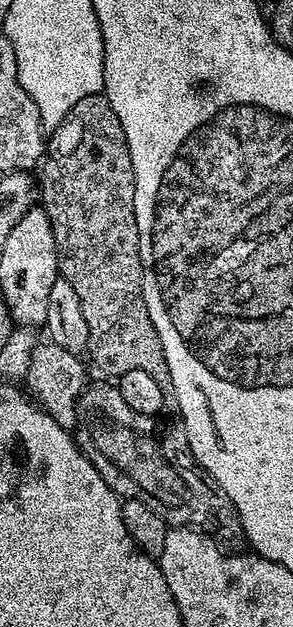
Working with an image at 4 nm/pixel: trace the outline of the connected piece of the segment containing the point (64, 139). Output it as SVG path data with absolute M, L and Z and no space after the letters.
M105 95L89 96L80 98L72 110L60 122L60 126L49 133L44 159L40 164L40 207L48 214L48 222L52 222L52 234L56 238L58 247L58 271L61 279L67 280L76 290L76 295L80 298L80 307L84 310L84 322L88 322L88 338L90 347L88 356L94 359L94 364L102 372L107 372L110 378L117 378L128 374L128 370L145 370L152 374L156 382L160 382L160 390L164 394L164 409L177 409L176 386L170 384L170 371L168 362L164 358L164 346L160 346L160 338L156 334L156 326L152 326L152 318L148 318L148 306L144 302L142 293L142 263L140 262L140 242L138 241L138 231L136 230L136 214L134 213L134 171L132 170L132 158L128 150L128 142L124 138L124 126L120 126L120 118L112 110L112 106L106 100Z

